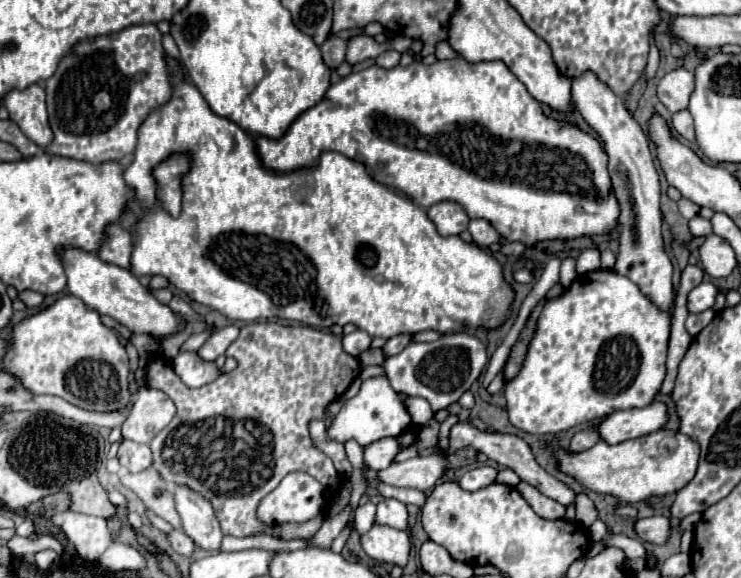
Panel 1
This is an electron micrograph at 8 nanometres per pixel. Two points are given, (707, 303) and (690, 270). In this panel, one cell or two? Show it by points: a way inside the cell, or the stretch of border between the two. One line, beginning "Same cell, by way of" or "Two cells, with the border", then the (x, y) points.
Two cells, with the border (684, 300), (686, 296), (689, 294), (689, 291), (692, 291), (695, 287), (697, 287), (697, 285), (699, 285), (699, 283), (702, 283), (704, 280)

